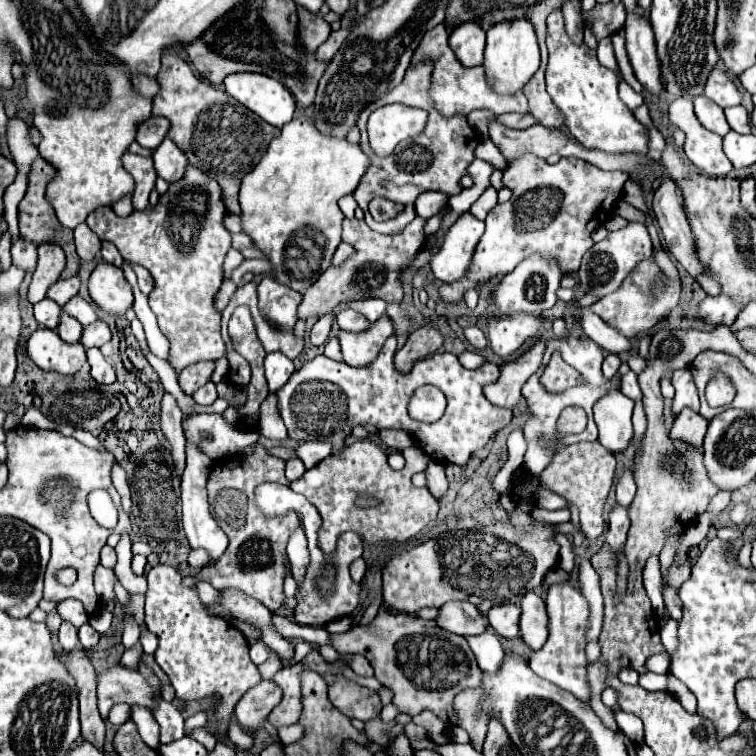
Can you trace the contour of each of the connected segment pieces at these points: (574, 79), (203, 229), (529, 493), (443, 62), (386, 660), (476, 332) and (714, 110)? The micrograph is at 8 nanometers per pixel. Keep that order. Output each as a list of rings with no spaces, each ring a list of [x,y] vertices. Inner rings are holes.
[[[554,10],[548,16],[548,36],[546,36],[546,46],[550,52],[548,58],[548,68],[546,68],[546,90],[552,96],[554,104],[562,110],[566,116],[566,126],[570,134],[584,144],[586,148],[600,148],[604,152],[648,152],[648,136],[646,128],[634,118],[634,114],[628,110],[628,106],[620,100],[618,96],[618,84],[620,84],[620,74],[616,70],[604,68],[598,58],[596,50],[584,46],[584,44],[574,44],[572,38],[564,30],[564,16],[562,10]]]
[[[188,164],[184,176],[170,184],[168,192],[160,196],[158,204],[146,208],[142,212],[134,210],[130,216],[116,216],[110,206],[100,206],[94,210],[86,224],[92,232],[100,236],[100,240],[112,242],[126,262],[136,262],[148,268],[154,278],[154,290],[150,292],[150,308],[158,318],[158,326],[162,334],[170,342],[170,364],[180,376],[180,370],[200,360],[218,360],[226,356],[226,344],[220,336],[220,312],[214,306],[214,296],[224,280],[222,264],[224,256],[230,250],[230,232],[224,228],[226,206],[222,202],[222,190],[214,178],[208,178],[200,168]]]
[[[578,442],[572,446],[562,448],[550,466],[538,476],[538,478],[528,478],[520,476],[518,486],[514,486],[514,498],[524,498],[534,502],[536,494],[540,488],[550,488],[556,494],[564,496],[568,502],[574,502],[582,514],[582,532],[586,538],[596,540],[604,532],[604,518],[602,518],[602,508],[608,496],[608,490],[614,480],[614,470],[616,470],[616,460],[612,452],[604,450],[600,442]]]
[[[440,24],[436,28],[432,28],[420,42],[420,46],[414,52],[414,60],[422,58],[422,56],[430,56],[434,60],[434,72],[432,72],[432,88],[430,88],[430,96],[434,100],[434,106],[444,114],[444,116],[454,116],[454,114],[470,114],[472,110],[482,110],[482,108],[490,108],[494,114],[504,114],[504,112],[528,112],[528,100],[524,96],[524,92],[520,94],[496,94],[492,90],[492,86],[486,82],[486,74],[484,68],[464,68],[460,64],[460,60],[454,56],[454,52],[448,46],[448,32],[446,26]]]
[[[382,608],[378,610],[376,618],[368,624],[358,624],[356,628],[344,632],[344,634],[330,634],[332,644],[338,652],[342,654],[364,654],[366,660],[374,668],[376,680],[390,688],[392,704],[400,708],[400,712],[416,716],[424,710],[430,710],[434,716],[438,716],[442,722],[448,724],[448,728],[456,726],[456,708],[454,708],[454,698],[460,690],[466,688],[476,688],[482,682],[482,670],[478,668],[474,654],[468,646],[468,640],[464,636],[452,634],[440,626],[436,626],[434,620],[424,620],[418,616],[408,616],[408,614],[392,614],[384,612]]]
[[[468,326],[468,328],[464,328],[464,336],[466,336],[466,340],[468,340],[474,348],[478,348],[478,350],[486,348],[486,344],[488,344],[484,332],[482,332],[478,326]]]
[[[706,96],[694,98],[694,112],[696,112],[696,118],[706,126],[706,130],[712,130],[720,136],[726,136],[730,132],[724,110],[716,106],[712,100],[708,100]]]

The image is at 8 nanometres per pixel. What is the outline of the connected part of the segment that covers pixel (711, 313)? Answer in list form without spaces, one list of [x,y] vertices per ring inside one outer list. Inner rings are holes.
[[[706,296],[700,306],[698,306],[698,312],[696,312],[696,318],[708,322],[708,324],[726,324],[726,326],[732,326],[736,316],[740,312],[740,306],[732,300],[732,298],[712,298],[712,296]]]

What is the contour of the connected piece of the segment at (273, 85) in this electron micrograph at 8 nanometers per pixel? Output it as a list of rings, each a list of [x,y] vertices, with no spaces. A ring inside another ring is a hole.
[[[236,72],[224,78],[226,92],[256,112],[262,120],[282,128],[294,116],[296,102],[282,82],[258,72]]]

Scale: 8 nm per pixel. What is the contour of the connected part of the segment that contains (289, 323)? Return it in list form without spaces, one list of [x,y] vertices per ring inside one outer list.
[[[264,276],[258,284],[258,308],[266,318],[280,330],[292,330],[296,324],[296,310],[300,306],[300,292],[276,282],[270,276]]]

